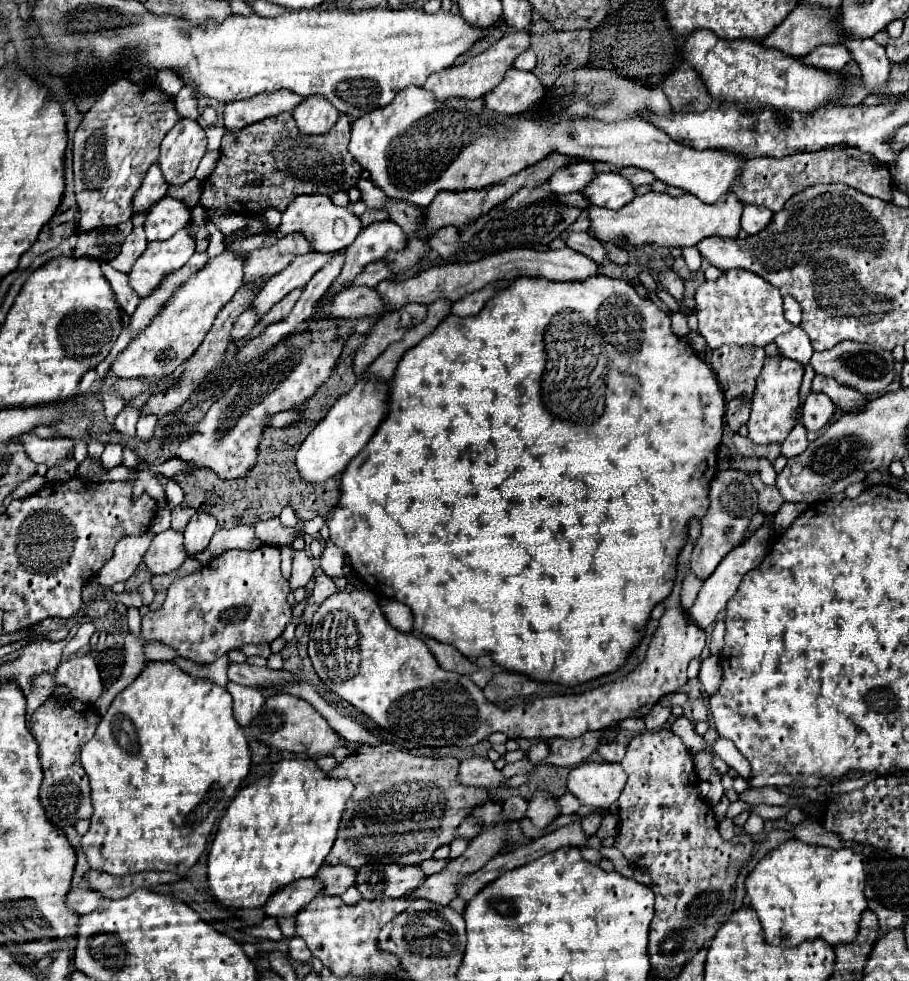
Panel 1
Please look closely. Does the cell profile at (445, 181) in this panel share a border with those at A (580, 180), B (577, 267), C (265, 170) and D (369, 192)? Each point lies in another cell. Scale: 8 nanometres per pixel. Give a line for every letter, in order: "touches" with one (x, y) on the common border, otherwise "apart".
A: touches (583, 160)
B: apart
C: touches (349, 150)
D: touches (379, 188)

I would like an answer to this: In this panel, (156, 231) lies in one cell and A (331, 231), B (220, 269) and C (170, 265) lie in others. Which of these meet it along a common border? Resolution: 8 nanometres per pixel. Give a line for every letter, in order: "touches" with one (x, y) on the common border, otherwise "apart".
A: apart
B: apart
C: touches (169, 238)

